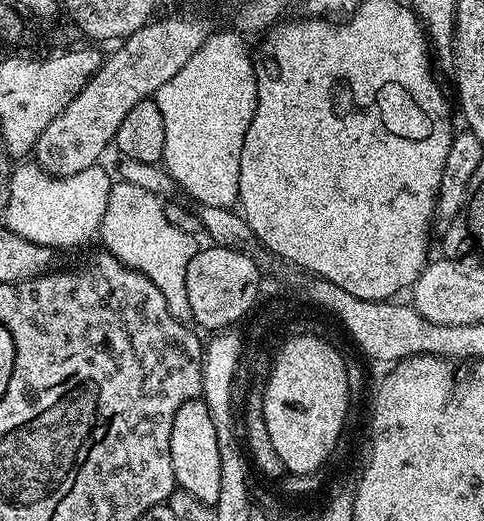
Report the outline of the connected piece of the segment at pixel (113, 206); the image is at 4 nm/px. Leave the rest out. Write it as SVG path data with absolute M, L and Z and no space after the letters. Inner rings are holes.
M117 180L112 183L99 227L102 247L113 253L128 268L145 274L165 296L170 313L182 321L191 317L185 289L185 273L201 244L196 235L187 233L167 220L162 199L135 184Z

